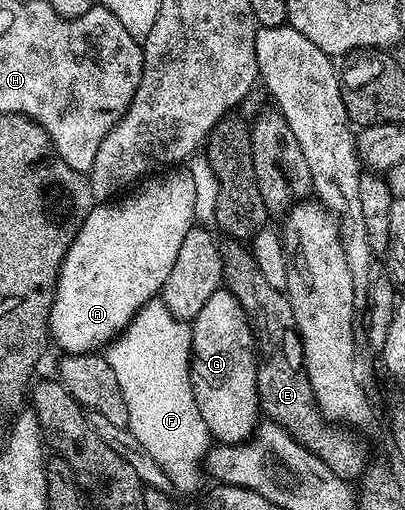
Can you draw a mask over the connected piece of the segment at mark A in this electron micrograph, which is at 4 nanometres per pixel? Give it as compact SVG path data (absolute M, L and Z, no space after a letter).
M180 170L169 171L172 172L169 176L153 175L151 178L145 179L139 187L135 190L129 191L127 194L121 195L115 202L97 203L90 210L88 217L82 222L82 226L78 230L78 234L74 238L74 242L66 250L66 258L62 262L60 273L58 274L58 282L56 283L56 300L52 303L52 309L48 315L48 331L51 339L54 341L54 344L57 344L57 346L61 348L59 350L61 353L95 353L97 350L103 349L105 345L115 340L116 337L119 336L125 328L127 328L128 324L136 317L136 312L142 305L147 304L149 300L159 297L161 293L163 293L166 278L170 278L170 270L174 266L176 259L178 259L178 250L182 246L182 238L186 238L188 231L194 227L194 180L187 170L181 170L181 172L176 171Z

